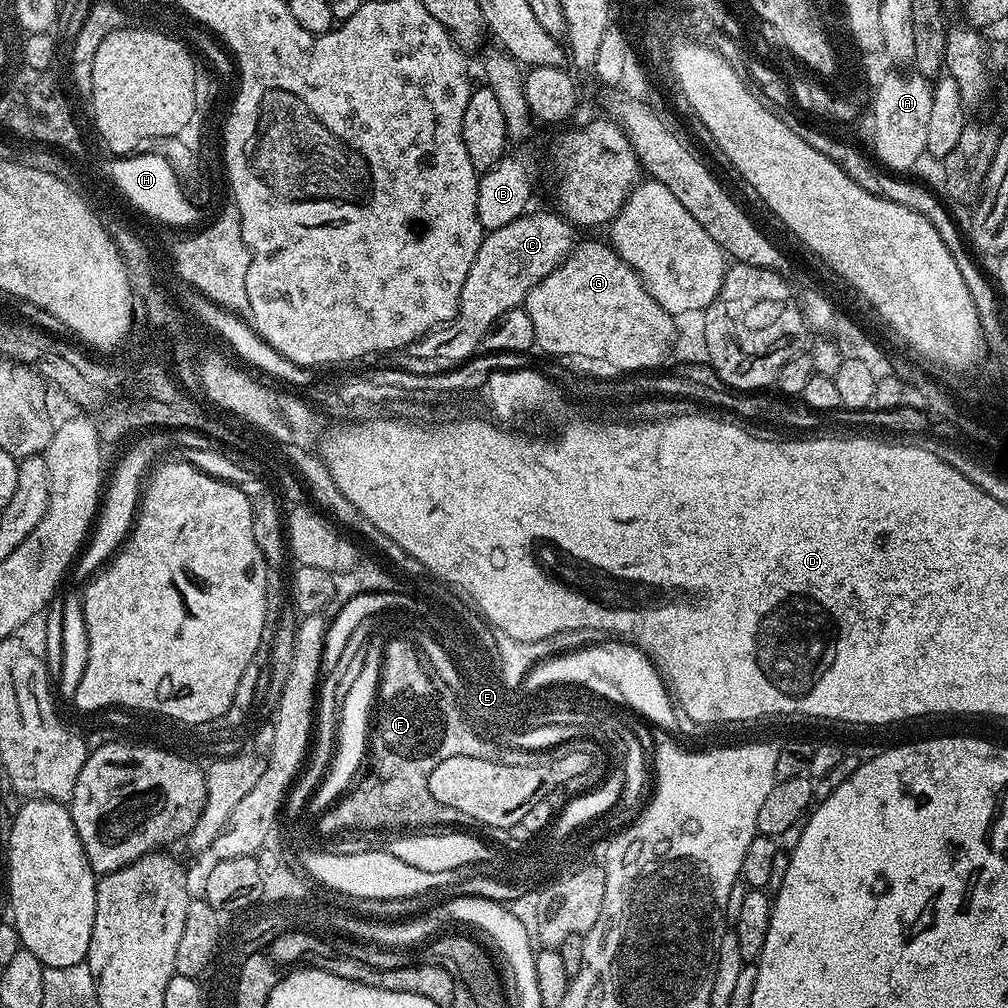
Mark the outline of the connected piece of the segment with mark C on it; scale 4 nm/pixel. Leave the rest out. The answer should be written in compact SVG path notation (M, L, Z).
M540 212L537 216L525 214L507 222L506 226L489 231L482 246L478 246L470 274L466 274L456 317L427 332L411 345L410 352L420 360L465 362L475 357L481 351L484 335L486 330L490 330L494 318L506 314L506 310L521 307L530 290L538 286L538 282L542 282L542 278L546 278L546 274L558 267L576 247L577 229L563 215L552 212Z

